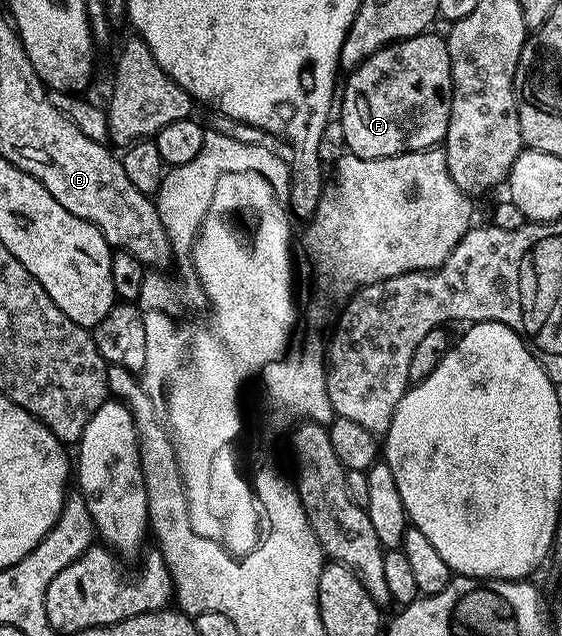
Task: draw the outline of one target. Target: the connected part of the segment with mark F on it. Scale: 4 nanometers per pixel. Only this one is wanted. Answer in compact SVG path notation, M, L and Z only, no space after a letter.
M424 33L417 37L409 37L405 41L391 43L388 47L382 47L377 53L369 56L364 63L358 63L356 67L350 68L347 84L342 84L341 98L337 103L337 118L343 130L343 147L350 154L362 159L384 159L394 155L404 155L410 151L430 151L438 148L446 140L449 129L449 113L451 112L451 90L453 89L453 77L451 76L451 62L449 61L449 49L447 40L442 34L431 35Z

